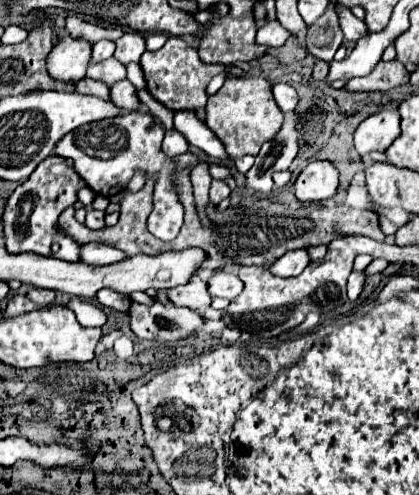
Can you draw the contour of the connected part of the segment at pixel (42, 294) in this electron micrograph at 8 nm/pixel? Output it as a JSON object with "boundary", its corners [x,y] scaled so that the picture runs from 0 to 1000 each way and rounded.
{"boundary":[[[74,584],[64,592],[64,600],[84,612],[84,616],[117,616],[131,608],[131,588],[117,588],[117,584]]]}

